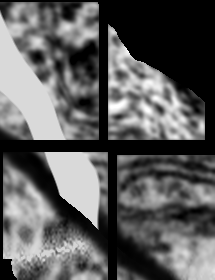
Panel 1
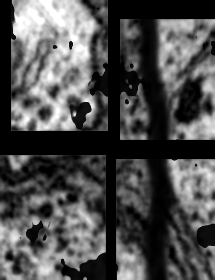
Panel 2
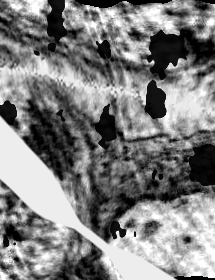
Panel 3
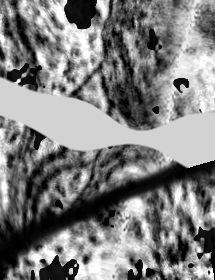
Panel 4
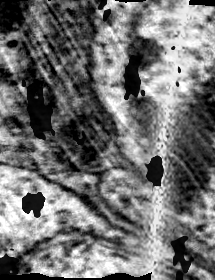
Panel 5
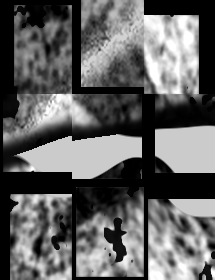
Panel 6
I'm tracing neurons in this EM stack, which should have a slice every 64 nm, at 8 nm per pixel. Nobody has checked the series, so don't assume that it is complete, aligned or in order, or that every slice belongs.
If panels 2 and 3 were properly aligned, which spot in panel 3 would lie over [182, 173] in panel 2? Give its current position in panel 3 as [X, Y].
[118, 48]

